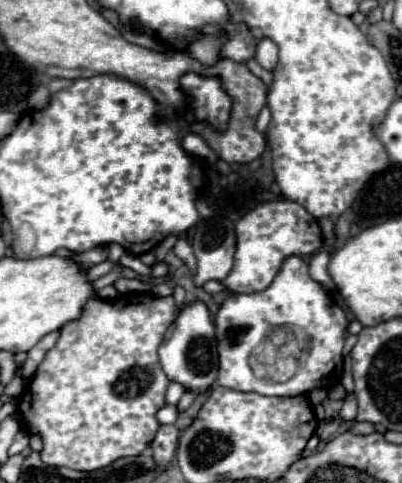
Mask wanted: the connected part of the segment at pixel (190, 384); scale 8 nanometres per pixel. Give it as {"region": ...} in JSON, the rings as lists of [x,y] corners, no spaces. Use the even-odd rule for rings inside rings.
{"region":[[[201,300],[181,308],[179,316],[171,324],[169,332],[165,334],[163,344],[159,346],[159,360],[161,360],[163,372],[169,376],[169,380],[181,382],[189,390],[203,392],[215,384],[217,368],[219,368],[215,324],[211,320],[207,306]]]}

